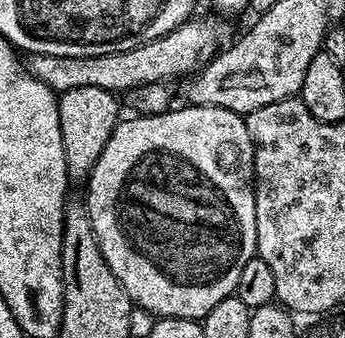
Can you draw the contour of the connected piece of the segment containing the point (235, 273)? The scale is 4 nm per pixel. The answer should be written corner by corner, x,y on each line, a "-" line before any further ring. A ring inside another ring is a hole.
205,104
183,107
173,107
167,112
159,112
153,116
136,114
133,115
133,120
121,119
114,134
110,134
110,142
106,142
106,150
102,150
94,170
88,175
86,203
88,217
94,226
98,246
102,250
102,258
106,258
106,266
110,266
110,270
114,270
114,278
118,278
118,282
132,299
133,305
137,308
145,308
147,312
151,312
157,318
173,316
174,318
203,321
204,316
210,314
210,310
214,310
214,306
218,306
218,302
222,302
222,298
235,293
238,277
246,267
246,262
250,262
250,258
256,255
254,149
252,149
248,125
241,113

